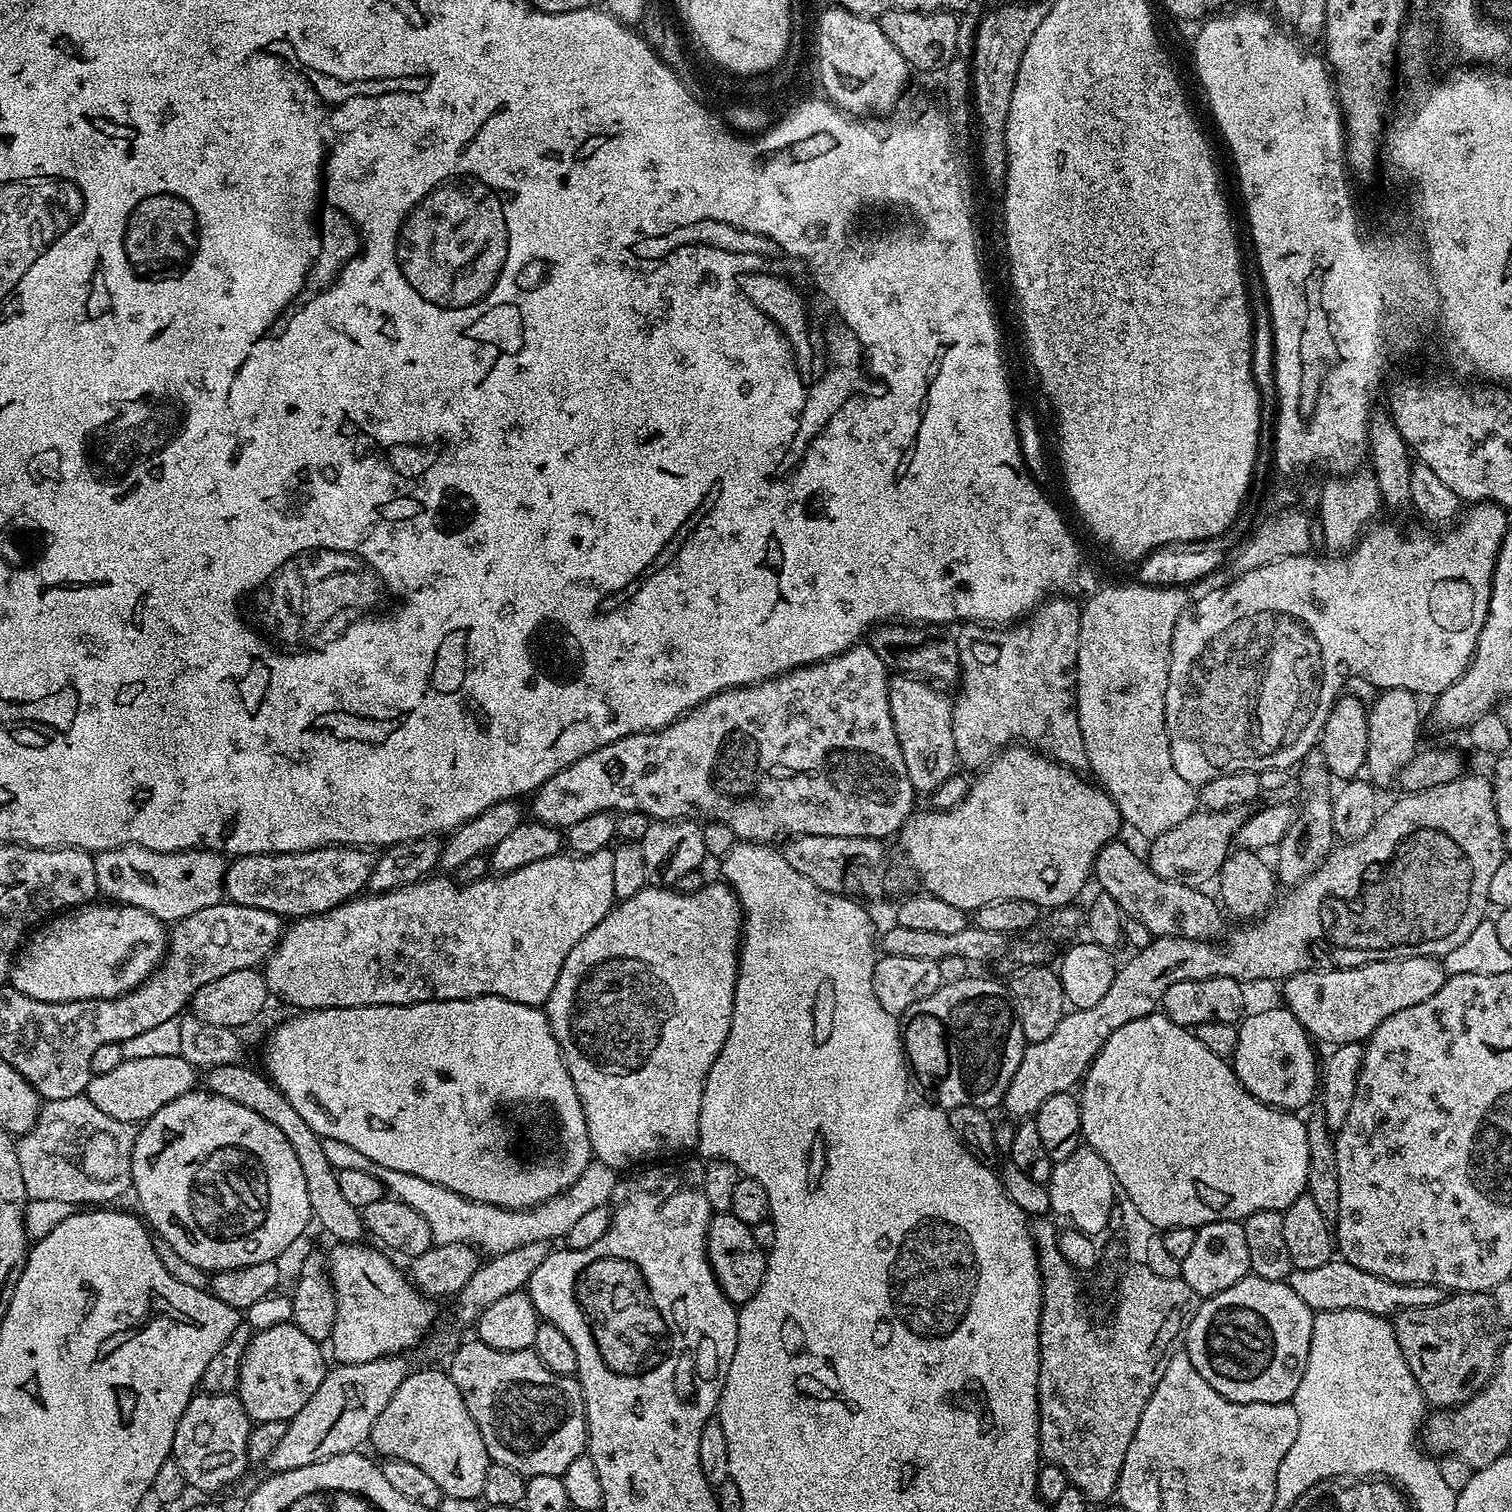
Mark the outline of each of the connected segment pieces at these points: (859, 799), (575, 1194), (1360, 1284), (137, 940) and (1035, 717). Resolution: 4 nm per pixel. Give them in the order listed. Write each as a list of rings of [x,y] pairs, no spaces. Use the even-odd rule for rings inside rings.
[[[861,642],[828,660],[792,668],[773,680],[763,680],[761,684],[750,684],[747,688],[727,688],[662,729],[630,734],[610,742],[554,774],[531,797],[531,819],[566,830],[582,822],[582,818],[599,812],[641,812],[653,820],[705,816],[703,819],[708,822],[723,821],[736,831],[740,840],[759,841],[760,832],[772,834],[772,820],[782,826],[782,834],[792,836],[869,836],[878,841],[883,841],[884,836],[895,837],[913,815],[914,793],[890,714],[889,687],[889,669],[871,646]],[[736,728],[746,730],[750,740],[758,740],[758,756],[762,758],[758,760],[758,770],[764,774],[759,784],[770,790],[770,804],[774,808],[770,818],[762,816],[762,812],[748,810],[750,806],[737,804],[734,798],[740,790],[737,785],[718,784],[716,788],[712,784],[718,744]]]
[[[324,1140],[322,1151],[336,1172],[366,1170],[366,1174],[374,1174],[374,1178],[382,1181],[385,1189],[395,1199],[406,1206],[414,1206],[414,1210],[418,1210],[418,1214],[422,1214],[422,1218],[426,1218],[430,1226],[433,1245],[462,1242],[471,1244],[488,1256],[506,1254],[510,1250],[518,1250],[518,1246],[527,1246],[532,1242],[555,1242],[559,1236],[560,1239],[567,1237],[570,1226],[574,1226],[578,1218],[611,1201],[612,1192],[618,1183],[615,1171],[604,1164],[593,1162],[580,1175],[578,1182],[574,1182],[574,1186],[546,1202],[535,1204],[532,1208],[499,1208],[493,1204],[468,1200],[454,1190],[446,1190],[446,1186],[438,1186],[434,1182],[426,1182],[426,1178],[418,1178],[418,1174],[405,1174],[402,1170],[378,1166],[378,1162],[370,1162],[366,1154],[358,1154],[358,1150],[354,1150],[354,1146],[346,1146],[346,1142]]]
[[[1334,1258],[1326,1262],[1326,1266],[1314,1266],[1314,1270],[1293,1268],[1286,1282],[1313,1313],[1330,1310],[1366,1310],[1375,1316],[1392,1318],[1402,1310],[1434,1306],[1442,1302],[1446,1295],[1445,1289],[1433,1284],[1403,1284],[1390,1282],[1378,1274],[1366,1274],[1366,1270],[1358,1270],[1358,1266],[1346,1262],[1343,1258]]]
[[[93,902],[81,904],[80,907],[71,909],[71,911],[61,911],[49,920],[52,920],[49,924],[41,923],[27,937],[29,940],[25,948],[23,945],[17,951],[12,966],[8,970],[11,987],[18,989],[22,994],[26,994],[26,998],[38,998],[38,1002],[113,1000],[114,997],[123,996],[125,992],[130,992],[136,987],[138,976],[132,972],[120,972],[120,967],[135,952],[140,956],[144,956],[148,952],[150,917],[146,910],[138,910],[129,904]]]
[[[1052,598],[1047,602],[1040,605],[1039,608],[1033,610],[1032,613],[1025,616],[1023,620],[1019,622],[1013,622],[1007,626],[989,626],[987,624],[978,624],[975,622],[964,622],[959,625],[958,631],[956,632],[956,645],[958,646],[958,658],[960,659],[960,678],[958,681],[958,689],[960,688],[960,697],[955,697],[952,706],[952,725],[954,726],[954,750],[956,751],[956,759],[961,765],[964,764],[971,770],[979,770],[996,755],[997,752],[1009,747],[1013,742],[1023,742],[1027,747],[1034,748],[1036,751],[1041,752],[1043,756],[1049,756],[1052,760],[1057,760],[1060,764],[1065,764],[1068,768],[1073,770],[1084,770],[1089,767],[1087,760],[1087,750],[1086,746],[1083,745],[1082,733],[1079,729],[1078,714],[1076,713],[1076,655],[1078,654],[1079,648],[1079,622],[1081,605],[1079,603],[1075,604],[1072,600],[1056,600],[1060,598]]]

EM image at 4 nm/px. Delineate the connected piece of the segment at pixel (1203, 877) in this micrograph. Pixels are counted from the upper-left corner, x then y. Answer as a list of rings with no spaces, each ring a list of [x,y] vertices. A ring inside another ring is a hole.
[[[1247,804],[1224,808],[1220,812],[1197,810],[1147,845],[1148,864],[1154,874],[1158,874],[1158,878],[1193,886],[1204,886],[1207,880],[1215,881],[1224,860],[1233,851],[1239,828],[1248,820],[1249,815],[1250,808]]]

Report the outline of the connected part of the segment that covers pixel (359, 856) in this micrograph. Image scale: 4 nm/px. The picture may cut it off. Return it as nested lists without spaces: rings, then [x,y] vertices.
[[[364,846],[237,856],[224,869],[224,896],[233,904],[270,910],[281,918],[317,916],[363,893],[377,857]]]

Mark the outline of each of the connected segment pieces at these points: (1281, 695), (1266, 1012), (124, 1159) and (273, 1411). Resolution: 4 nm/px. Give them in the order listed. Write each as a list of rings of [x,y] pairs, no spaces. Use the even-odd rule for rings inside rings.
[[[1476,502],[1471,506],[1463,509],[1462,515],[1447,529],[1445,536],[1440,536],[1435,540],[1428,531],[1423,527],[1412,528],[1408,532],[1408,536],[1404,536],[1404,532],[1400,528],[1395,528],[1392,524],[1380,524],[1377,528],[1372,528],[1363,533],[1359,540],[1356,541],[1354,547],[1347,554],[1309,554],[1306,556],[1284,556],[1280,560],[1275,560],[1269,564],[1263,564],[1257,568],[1252,568],[1248,572],[1239,573],[1229,584],[1224,584],[1221,588],[1212,588],[1205,594],[1201,600],[1193,599],[1191,603],[1183,609],[1181,616],[1177,620],[1177,625],[1174,626],[1172,653],[1169,656],[1169,685],[1166,686],[1165,696],[1165,726],[1168,728],[1170,750],[1172,751],[1174,769],[1178,774],[1186,780],[1186,782],[1199,786],[1202,784],[1209,784],[1214,778],[1219,776],[1228,776],[1232,772],[1254,772],[1259,774],[1267,768],[1283,768],[1285,770],[1291,769],[1291,764],[1299,765],[1304,757],[1313,749],[1317,747],[1320,731],[1324,728],[1326,718],[1332,712],[1332,705],[1336,703],[1338,697],[1341,695],[1340,676],[1357,676],[1360,680],[1365,680],[1368,684],[1373,684],[1376,690],[1383,690],[1385,688],[1405,688],[1411,692],[1416,693],[1417,697],[1435,698],[1440,695],[1442,690],[1446,690],[1454,682],[1458,682],[1464,676],[1464,671],[1468,668],[1468,663],[1472,661],[1472,655],[1476,649],[1476,639],[1482,630],[1482,626],[1486,622],[1486,614],[1488,613],[1488,603],[1490,602],[1490,594],[1492,593],[1492,575],[1496,569],[1496,559],[1500,553],[1500,547],[1504,541],[1504,536],[1510,530],[1508,524],[1509,513],[1501,508],[1499,504],[1490,504],[1487,502]]]
[[[1287,1006],[1279,1007],[1264,1008],[1239,1021],[1238,1046],[1230,1063],[1244,1089],[1263,1104],[1301,1110],[1318,1096],[1318,1062],[1316,1066],[1316,1052],[1312,1049],[1314,1041]]]
[[[84,1096],[47,1100],[32,1129],[19,1137],[16,1153],[29,1199],[102,1206],[131,1191],[137,1125],[118,1122],[91,1108]]]
[[[291,1322],[272,1324],[253,1335],[242,1354],[236,1392],[246,1410],[249,1421],[262,1422],[290,1421],[298,1410],[310,1402],[314,1390],[322,1386],[326,1371],[324,1352],[314,1338],[309,1338]]]

